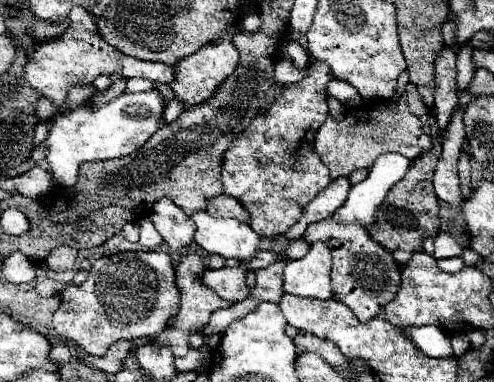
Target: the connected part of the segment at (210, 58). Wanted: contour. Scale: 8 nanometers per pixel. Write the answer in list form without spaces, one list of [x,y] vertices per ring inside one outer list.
[[[223,39],[215,45],[205,45],[201,47],[197,53],[185,57],[183,61],[179,61],[175,65],[175,71],[177,71],[177,77],[175,81],[171,83],[171,89],[175,91],[175,97],[179,101],[185,103],[185,107],[193,107],[197,103],[203,103],[205,99],[209,99],[215,91],[215,87],[235,71],[237,67],[237,61],[239,61],[239,51],[237,47],[231,43],[231,39]]]

